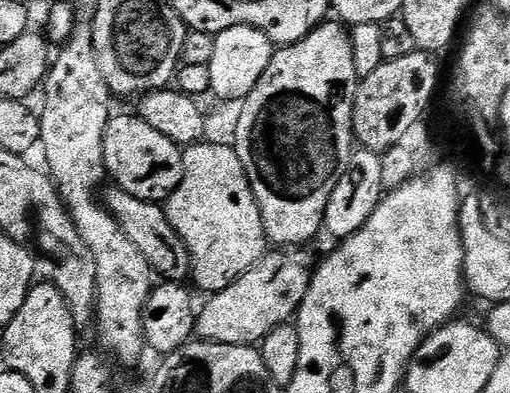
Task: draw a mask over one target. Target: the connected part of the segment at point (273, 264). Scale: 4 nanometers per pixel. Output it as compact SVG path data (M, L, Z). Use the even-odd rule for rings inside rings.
M271 250L248 272L241 274L225 290L214 293L207 305L198 309L194 335L211 344L258 345L278 324L286 324L298 313L301 302L311 285L313 260L307 250Z

